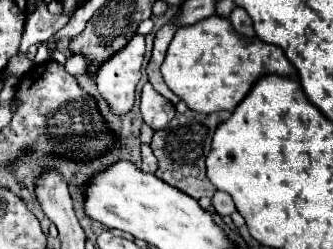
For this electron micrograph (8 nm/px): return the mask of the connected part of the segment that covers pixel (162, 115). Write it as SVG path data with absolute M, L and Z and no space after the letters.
M145 83L143 85L143 91L141 91L141 115L143 115L143 121L159 131L163 129L165 125L169 125L169 121L175 117L175 107L171 101L167 101L163 95L159 95L151 83Z

